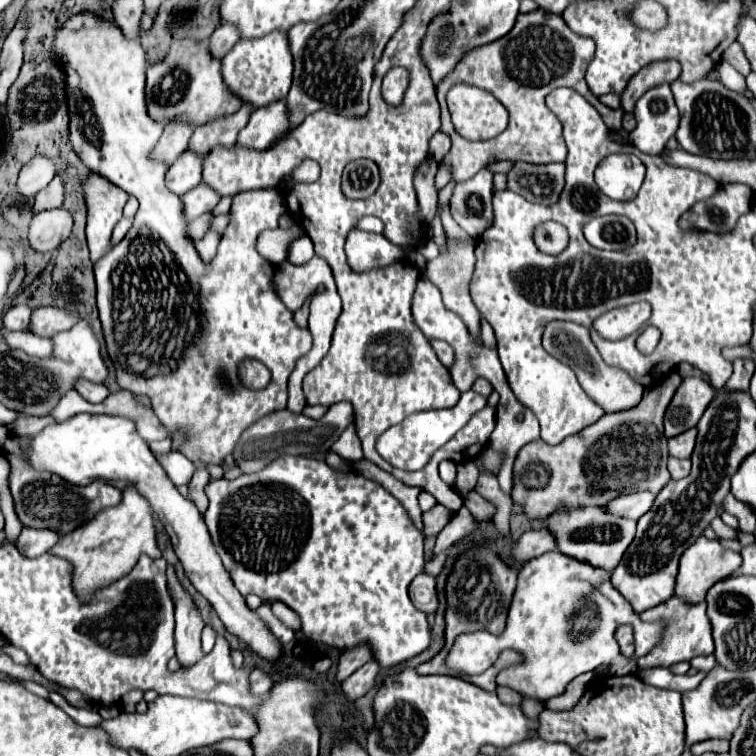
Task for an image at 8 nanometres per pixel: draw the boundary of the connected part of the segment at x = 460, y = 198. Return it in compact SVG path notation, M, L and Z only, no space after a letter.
M490 161L486 167L482 167L476 177L456 183L452 197L450 197L450 213L452 219L472 237L480 237L488 227L492 227L494 211L492 211L492 177L490 165L496 161Z

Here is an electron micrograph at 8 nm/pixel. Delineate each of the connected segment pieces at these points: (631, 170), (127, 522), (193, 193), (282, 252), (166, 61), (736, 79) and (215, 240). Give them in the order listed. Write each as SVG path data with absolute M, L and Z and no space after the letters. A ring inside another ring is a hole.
M608 155L596 167L596 185L616 201L630 201L644 181L644 165L636 155Z
M130 485L124 489L122 501L118 505L102 509L78 529L62 535L58 545L50 549L50 553L74 563L74 589L76 595L82 597L82 601L88 601L96 589L110 585L114 579L120 579L124 573L128 573L142 553L154 559L162 557L162 551L156 543L156 527L152 513L154 511L148 499L142 497L138 489Z
M200 183L194 189L190 189L188 193L184 193L182 201L184 201L184 211L188 213L188 219L196 219L202 213L212 211L218 205L220 195L206 183Z
M292 225L288 229L276 229L276 231L268 231L260 235L258 241L258 249L264 257L268 257L268 261L272 261L274 265L280 265L282 261L288 259L288 247L294 239L298 239L304 231L298 225Z
M174 39L166 57L148 67L146 101L148 113L162 123L168 123L172 117L188 117L188 121L196 121L196 125L202 125L212 117L236 113L236 109L240 109L244 103L224 83L220 59L210 53L208 41L196 39Z
M722 59L716 65L716 71L720 71L720 81L724 83L724 87L728 87L732 91L738 91L738 93L744 93L744 89L746 89L744 77L726 59Z
M210 229L198 243L196 249L200 253L200 257L204 257L204 261L210 261L216 255L216 247L220 243L220 233L216 233L214 229Z

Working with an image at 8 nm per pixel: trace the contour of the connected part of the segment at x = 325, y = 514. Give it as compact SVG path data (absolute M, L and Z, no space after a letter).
M284 455L276 461L272 461L268 467L264 467L260 473L242 475L242 477L232 479L232 481L230 479L212 479L206 485L206 495L210 499L208 511L204 513L206 527L210 531L216 553L220 555L220 559L222 559L226 571L230 573L232 581L236 579L236 589L242 595L256 593L262 601L282 601L282 603L286 603L292 611L296 611L300 615L304 635L312 641L334 645L338 649L352 647L354 643L360 643L360 641L370 641L374 657L380 661L380 667L384 667L384 669L392 669L392 667L420 655L422 651L426 651L430 647L430 627L428 627L428 621L426 621L426 613L418 611L408 597L410 581L416 575L420 575L424 571L424 565L426 565L424 549L422 549L424 537L412 525L404 507L380 483L358 475L354 469L338 471L338 469L332 469L326 461L318 461L318 459L310 459L310 457Z

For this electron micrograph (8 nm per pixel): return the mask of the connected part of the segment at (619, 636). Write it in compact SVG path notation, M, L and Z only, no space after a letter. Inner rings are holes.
M630 624L620 625L616 629L616 641L620 645L620 653L628 659L634 656L633 628Z

